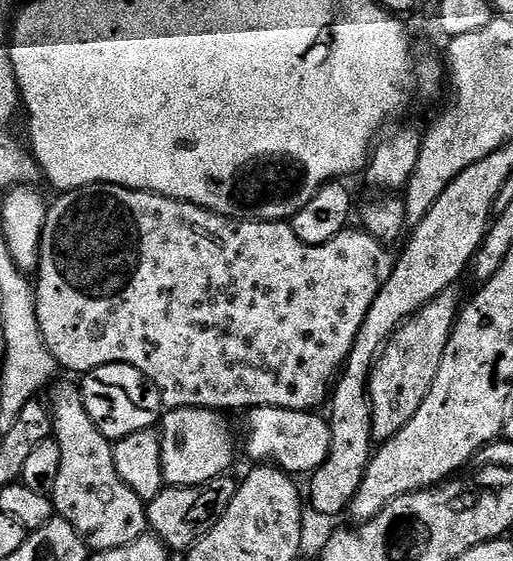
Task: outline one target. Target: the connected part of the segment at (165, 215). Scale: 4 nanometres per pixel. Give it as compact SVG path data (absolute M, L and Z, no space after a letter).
M89 185L87 189L70 189L59 194L56 202L48 205L48 218L42 231L40 240L40 262L34 270L34 288L36 291L36 310L38 311L38 327L42 331L42 339L46 347L54 355L57 366L61 370L69 369L72 373L83 375L92 369L97 369L103 365L133 365L146 379L150 379L158 387L158 391L164 400L165 410L170 409L214 409L217 411L229 411L228 409L244 409L251 411L262 407L278 407L279 409L293 409L294 411L316 411L321 407L320 404L327 402L330 397L330 390L337 380L338 374L343 370L345 361L348 360L350 351L354 347L354 339L374 303L380 288L390 279L390 275L396 266L396 257L393 250L380 241L375 241L369 233L361 231L359 228L349 227L334 239L330 239L325 245L307 245L294 235L291 224L288 221L235 221L232 217L223 217L212 212L211 209L203 209L197 205L192 205L189 201L175 201L169 197L163 197L157 193L143 193L140 189L127 189L121 185Z

